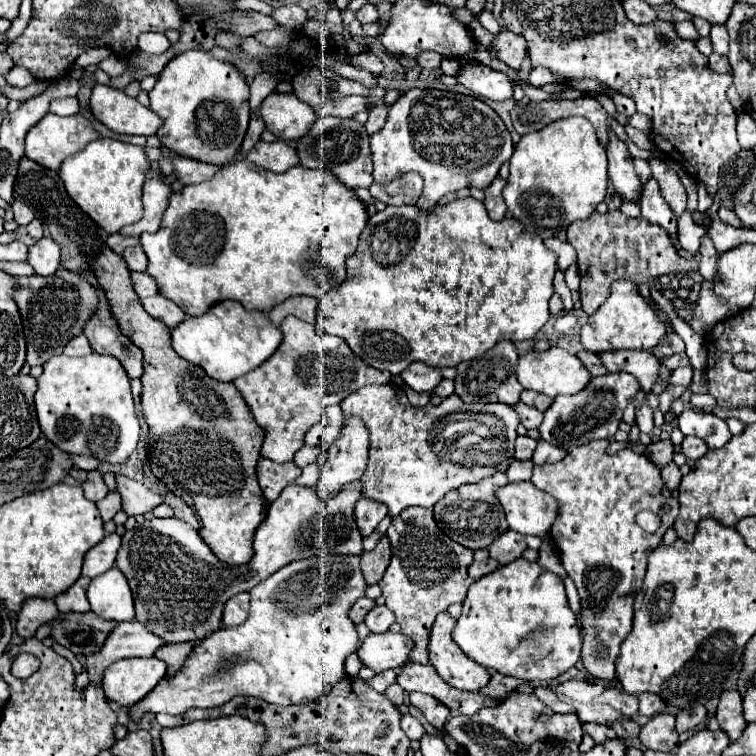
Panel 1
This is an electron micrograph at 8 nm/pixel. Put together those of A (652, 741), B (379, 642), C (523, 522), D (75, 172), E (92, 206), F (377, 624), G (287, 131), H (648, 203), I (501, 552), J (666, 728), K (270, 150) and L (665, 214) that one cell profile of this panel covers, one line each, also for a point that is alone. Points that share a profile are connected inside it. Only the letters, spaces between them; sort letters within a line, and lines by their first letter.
A J
B
C
D E
F
G
H L
I
K

